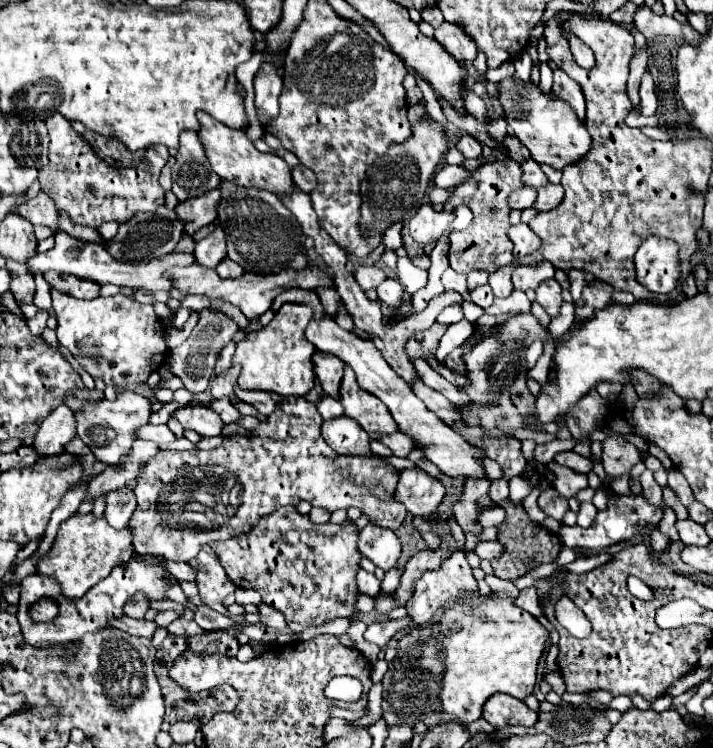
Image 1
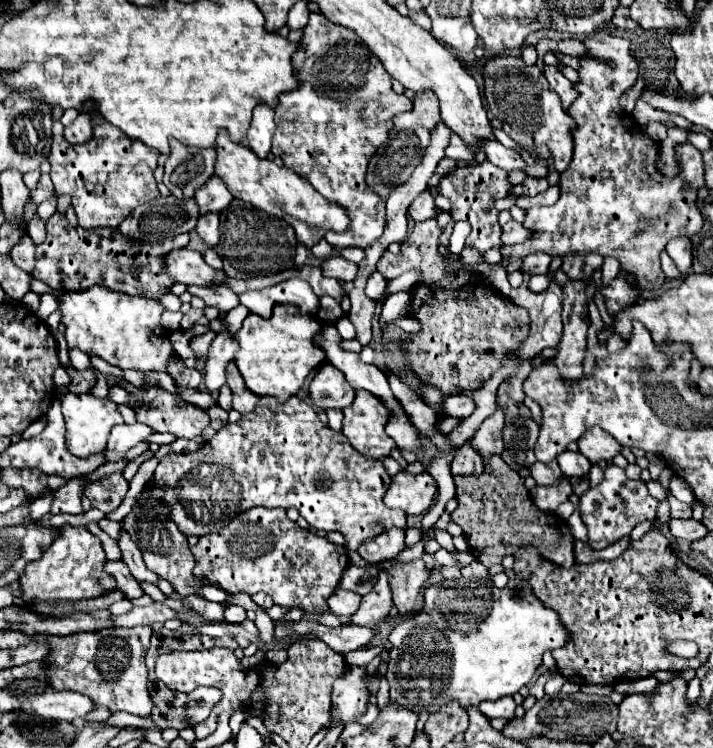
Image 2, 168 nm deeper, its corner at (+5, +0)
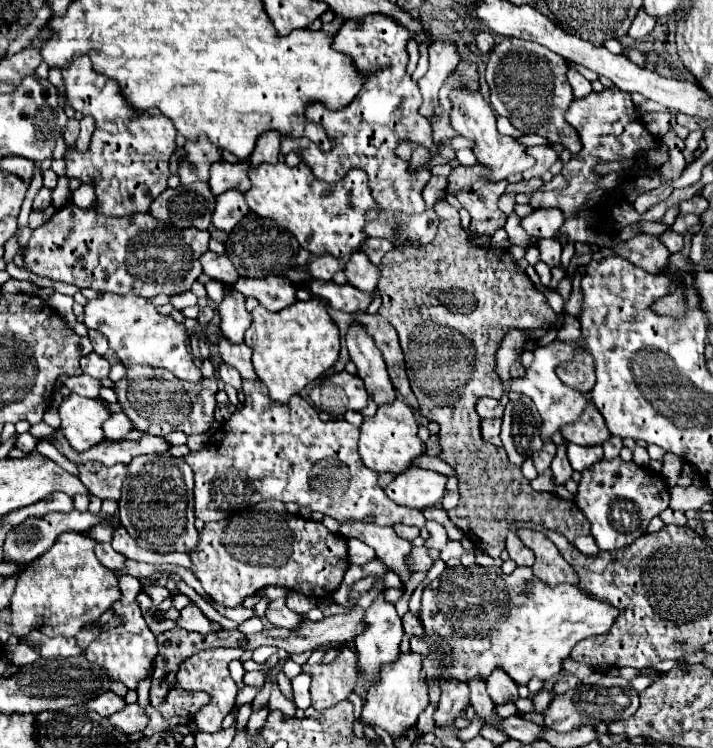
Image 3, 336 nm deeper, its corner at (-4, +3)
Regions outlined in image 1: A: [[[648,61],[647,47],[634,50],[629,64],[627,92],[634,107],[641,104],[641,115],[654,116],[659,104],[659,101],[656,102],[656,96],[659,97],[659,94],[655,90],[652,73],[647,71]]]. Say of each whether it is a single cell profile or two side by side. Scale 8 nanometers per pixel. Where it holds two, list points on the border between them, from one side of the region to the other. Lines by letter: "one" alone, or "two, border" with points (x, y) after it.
A: two, border (646, 69), (641, 75), (638, 88), (638, 98), (641, 103)

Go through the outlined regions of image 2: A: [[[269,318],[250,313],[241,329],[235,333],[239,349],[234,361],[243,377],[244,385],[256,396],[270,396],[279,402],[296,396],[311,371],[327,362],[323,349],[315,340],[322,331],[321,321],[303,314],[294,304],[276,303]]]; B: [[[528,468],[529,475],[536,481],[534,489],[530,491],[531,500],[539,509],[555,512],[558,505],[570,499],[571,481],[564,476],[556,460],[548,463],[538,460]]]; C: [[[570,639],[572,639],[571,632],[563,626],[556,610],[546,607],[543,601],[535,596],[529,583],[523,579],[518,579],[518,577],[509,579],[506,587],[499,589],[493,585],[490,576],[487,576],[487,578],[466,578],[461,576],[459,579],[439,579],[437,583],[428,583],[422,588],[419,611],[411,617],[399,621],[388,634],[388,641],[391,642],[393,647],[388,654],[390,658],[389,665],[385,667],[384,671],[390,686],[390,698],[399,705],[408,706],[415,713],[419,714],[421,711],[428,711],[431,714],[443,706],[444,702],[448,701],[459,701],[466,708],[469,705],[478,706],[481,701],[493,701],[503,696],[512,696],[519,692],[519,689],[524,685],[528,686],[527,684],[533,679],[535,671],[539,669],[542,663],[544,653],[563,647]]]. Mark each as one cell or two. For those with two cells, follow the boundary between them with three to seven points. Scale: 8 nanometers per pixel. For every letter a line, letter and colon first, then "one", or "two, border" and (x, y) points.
A: one
B: two, border (563, 476), (550, 484), (536, 484)
C: one

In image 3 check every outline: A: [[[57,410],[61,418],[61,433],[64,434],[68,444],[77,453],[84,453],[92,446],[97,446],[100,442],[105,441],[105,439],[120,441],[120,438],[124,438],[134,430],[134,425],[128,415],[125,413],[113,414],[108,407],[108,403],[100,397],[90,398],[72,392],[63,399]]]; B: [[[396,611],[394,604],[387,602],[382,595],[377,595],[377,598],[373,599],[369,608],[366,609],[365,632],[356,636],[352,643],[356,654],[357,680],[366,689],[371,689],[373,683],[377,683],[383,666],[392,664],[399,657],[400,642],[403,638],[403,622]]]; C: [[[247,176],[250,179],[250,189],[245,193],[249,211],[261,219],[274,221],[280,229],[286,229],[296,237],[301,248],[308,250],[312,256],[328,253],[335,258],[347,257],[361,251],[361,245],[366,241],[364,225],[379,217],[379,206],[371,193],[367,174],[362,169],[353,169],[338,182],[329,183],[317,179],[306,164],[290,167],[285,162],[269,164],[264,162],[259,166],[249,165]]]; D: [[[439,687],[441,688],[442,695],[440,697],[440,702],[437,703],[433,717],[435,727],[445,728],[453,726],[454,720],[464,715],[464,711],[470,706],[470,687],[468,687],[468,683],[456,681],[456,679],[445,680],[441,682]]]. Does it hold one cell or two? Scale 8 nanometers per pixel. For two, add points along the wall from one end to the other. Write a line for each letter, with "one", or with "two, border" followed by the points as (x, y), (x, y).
A: two, border (112, 413), (102, 425), (105, 438)
B: one
C: one
D: one

